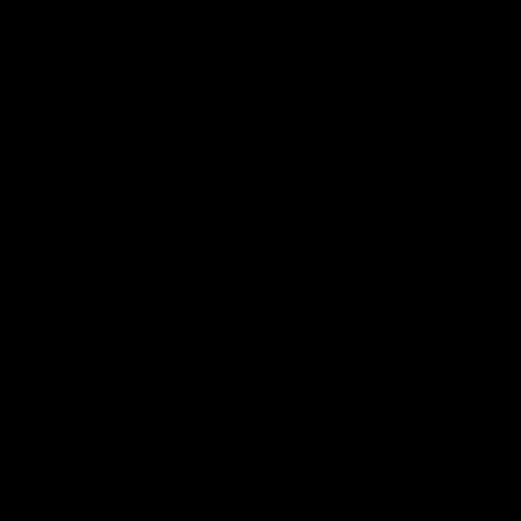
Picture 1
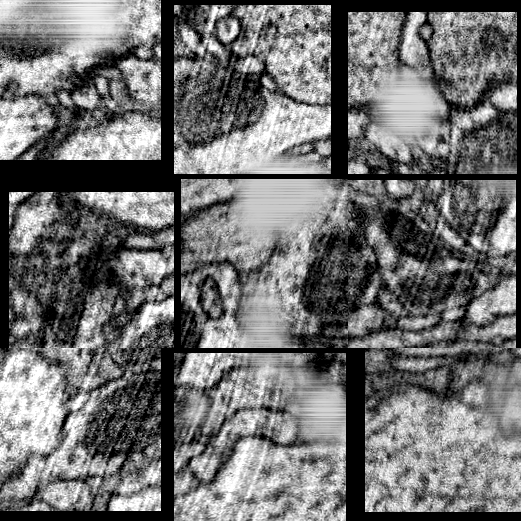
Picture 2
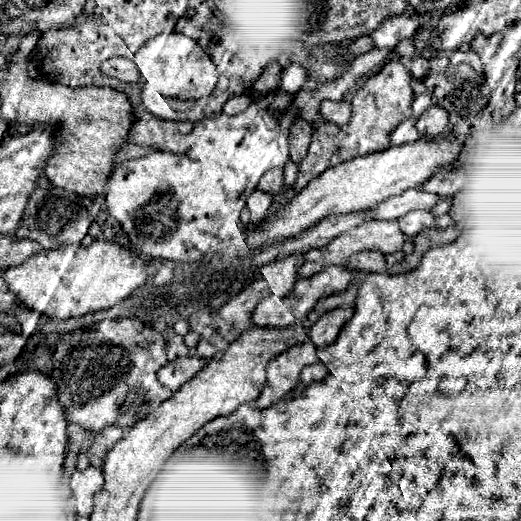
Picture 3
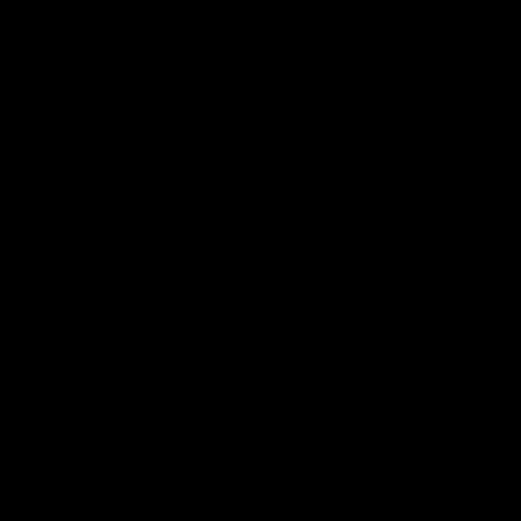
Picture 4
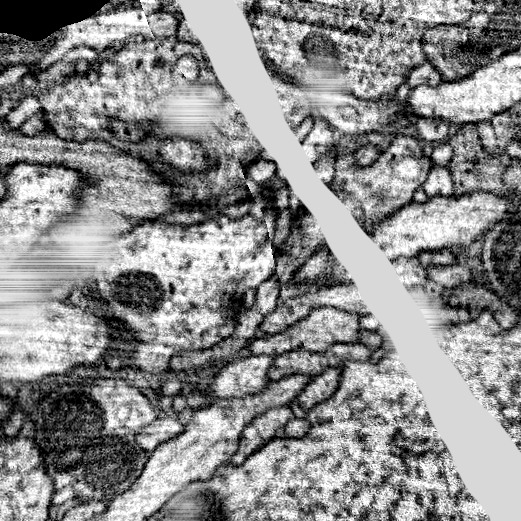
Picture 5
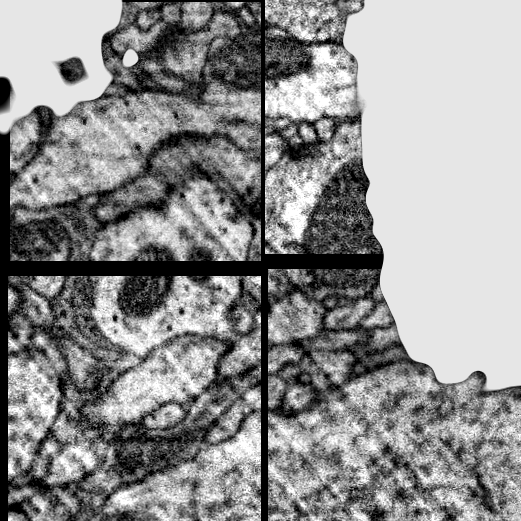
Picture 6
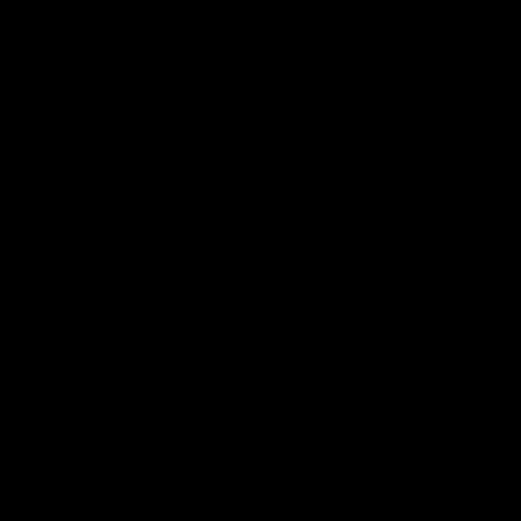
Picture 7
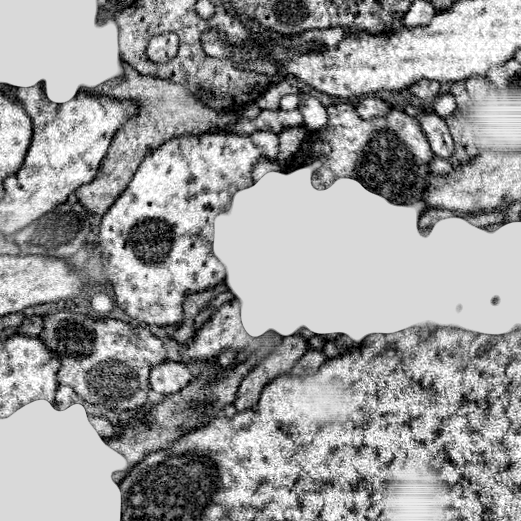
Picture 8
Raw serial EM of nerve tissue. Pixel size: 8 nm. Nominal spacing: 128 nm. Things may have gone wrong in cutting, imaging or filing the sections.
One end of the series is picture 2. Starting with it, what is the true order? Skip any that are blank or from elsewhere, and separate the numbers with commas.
2, 6, 8, 5, 3

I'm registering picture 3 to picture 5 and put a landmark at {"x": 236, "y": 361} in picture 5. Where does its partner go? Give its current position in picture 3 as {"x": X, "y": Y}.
{"x": 261, "y": 294}

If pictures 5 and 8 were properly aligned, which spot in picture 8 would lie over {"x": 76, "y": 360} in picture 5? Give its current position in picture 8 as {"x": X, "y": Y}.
{"x": 80, "y": 294}

